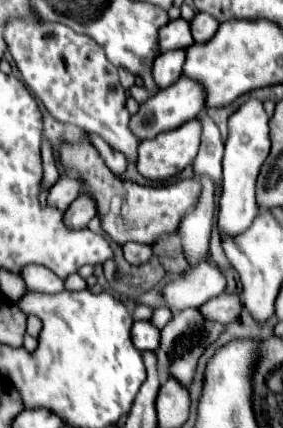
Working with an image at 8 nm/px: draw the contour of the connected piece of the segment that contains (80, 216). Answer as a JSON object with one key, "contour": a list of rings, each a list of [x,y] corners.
{"contour":[[[81,193],[73,203],[71,207],[67,209],[65,213],[65,223],[75,227],[75,229],[81,229],[81,227],[87,227],[87,223],[97,215],[97,207],[95,207],[95,201],[91,197],[91,193]]]}

